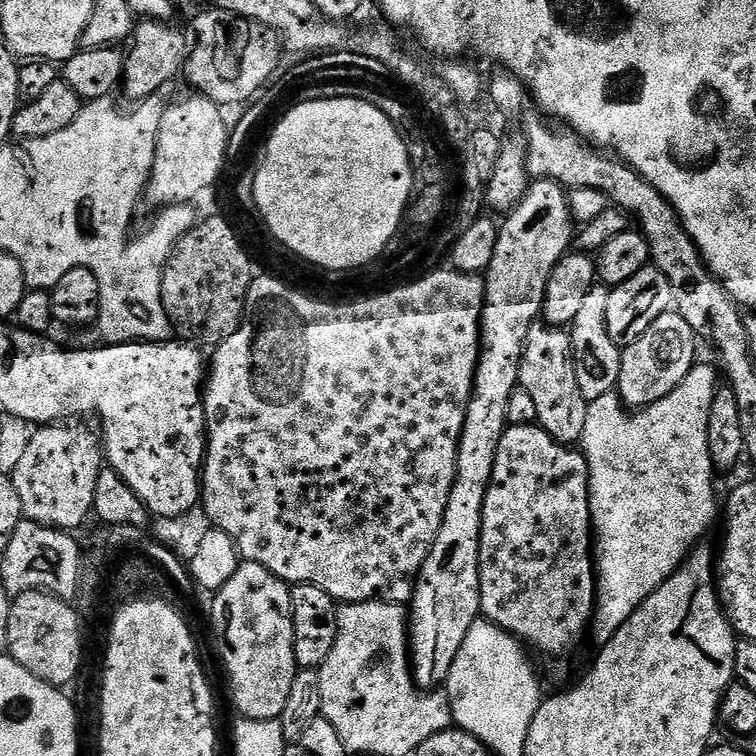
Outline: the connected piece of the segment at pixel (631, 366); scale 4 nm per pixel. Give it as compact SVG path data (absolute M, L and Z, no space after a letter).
M674 310L666 311L638 342L634 342L629 348L623 349L620 354L622 370L618 374L616 392L619 395L621 404L629 410L648 408L654 402L666 398L670 390L674 390L690 374L692 365L697 363L696 344L698 345L697 334Z

